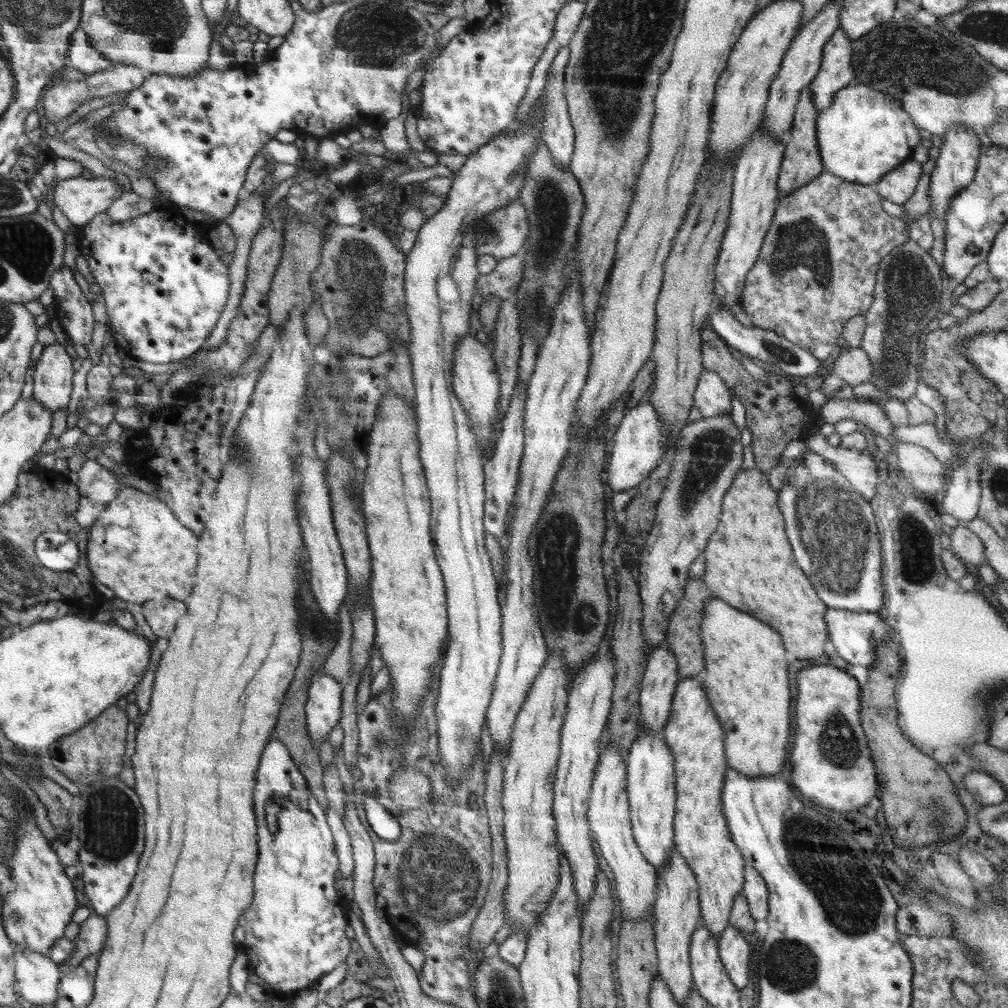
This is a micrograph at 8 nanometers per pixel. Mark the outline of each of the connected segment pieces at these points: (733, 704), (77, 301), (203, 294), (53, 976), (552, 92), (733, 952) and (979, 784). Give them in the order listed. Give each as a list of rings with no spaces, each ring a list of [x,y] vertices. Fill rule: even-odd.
[[[716,597],[705,605],[703,619],[703,685],[725,732],[727,766],[753,779],[780,773],[790,736],[789,664],[783,640],[770,626]]]
[[[65,264],[52,274],[49,287],[54,292],[56,318],[67,338],[73,344],[86,347],[91,344],[94,317],[92,304],[78,286],[79,280],[71,265]]]
[[[105,210],[91,223],[82,226],[74,239],[73,254],[84,256],[96,284],[101,288],[114,338],[111,350],[122,349],[138,361],[168,364],[188,359],[204,347],[226,310],[231,288],[229,266],[218,258],[208,242],[204,242],[204,235],[209,230],[210,227],[205,227],[205,232],[202,232],[177,210],[152,210],[124,222],[112,222]]]
[[[15,947],[15,972],[18,990],[26,1001],[32,1005],[43,1007],[53,1005],[59,1000],[59,982],[63,977],[59,965],[49,955],[42,954],[30,949],[19,949]]]
[[[563,46],[552,61],[543,90],[546,109],[544,109],[541,140],[552,153],[555,164],[570,169],[575,132],[571,126],[564,92],[565,66],[568,61],[569,47]]]
[[[728,925],[719,935],[719,957],[727,970],[732,984],[741,990],[748,984],[748,962],[750,946],[748,936],[739,928]]]
[[[970,769],[962,776],[964,788],[982,805],[993,805],[1007,800],[1005,788],[993,776],[978,769]]]

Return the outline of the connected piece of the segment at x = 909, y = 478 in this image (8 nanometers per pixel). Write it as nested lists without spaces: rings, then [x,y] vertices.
[[[898,440],[898,468],[904,481],[933,498],[939,498],[948,485],[949,471],[928,449]]]

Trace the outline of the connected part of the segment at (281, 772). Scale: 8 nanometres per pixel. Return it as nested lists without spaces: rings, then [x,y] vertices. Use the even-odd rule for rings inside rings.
[[[272,739],[272,744],[268,744],[268,748],[264,748],[264,760],[260,759],[260,772],[256,772],[256,816],[260,816],[260,868],[255,868],[256,873],[256,904],[252,904],[252,908],[248,907],[248,912],[244,912],[244,920],[240,920],[240,926],[245,930],[245,940],[241,943],[241,951],[249,958],[250,969],[258,978],[262,978],[268,986],[267,991],[274,997],[289,996],[294,990],[308,989],[320,976],[332,972],[338,964],[342,964],[347,959],[351,951],[350,939],[346,937],[346,926],[348,926],[347,908],[348,902],[338,895],[336,891],[336,875],[339,873],[339,860],[336,854],[334,835],[327,823],[326,810],[319,804],[316,797],[311,793],[307,785],[306,777],[299,771],[299,767],[295,764],[294,758],[291,756],[290,750],[282,741]],[[266,802],[280,802],[280,812],[277,814],[278,831],[270,832],[266,824],[266,811],[264,806]]]

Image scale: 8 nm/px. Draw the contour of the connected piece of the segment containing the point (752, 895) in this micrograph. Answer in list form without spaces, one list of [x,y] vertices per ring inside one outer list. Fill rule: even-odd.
[[[745,866],[745,878],[741,894],[746,898],[750,914],[756,919],[766,919],[768,914],[769,890],[760,873],[754,868]]]

